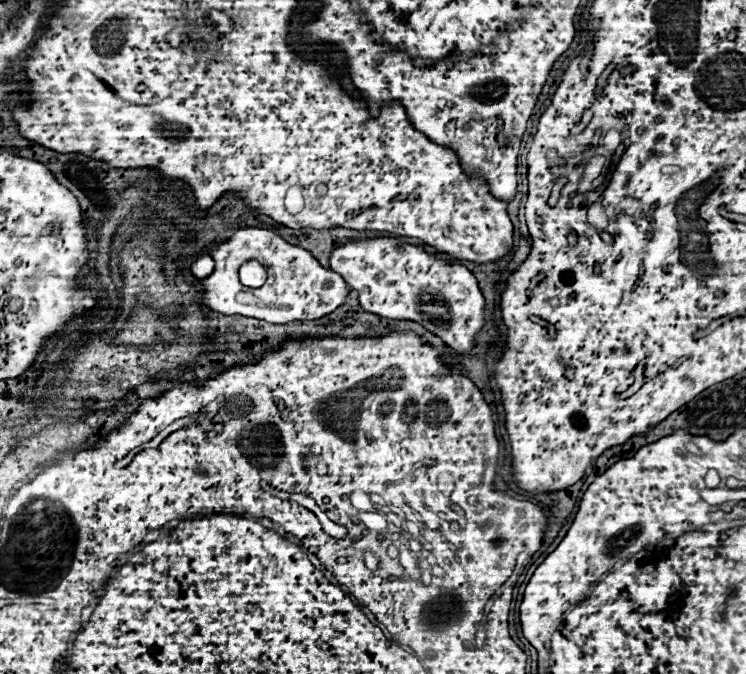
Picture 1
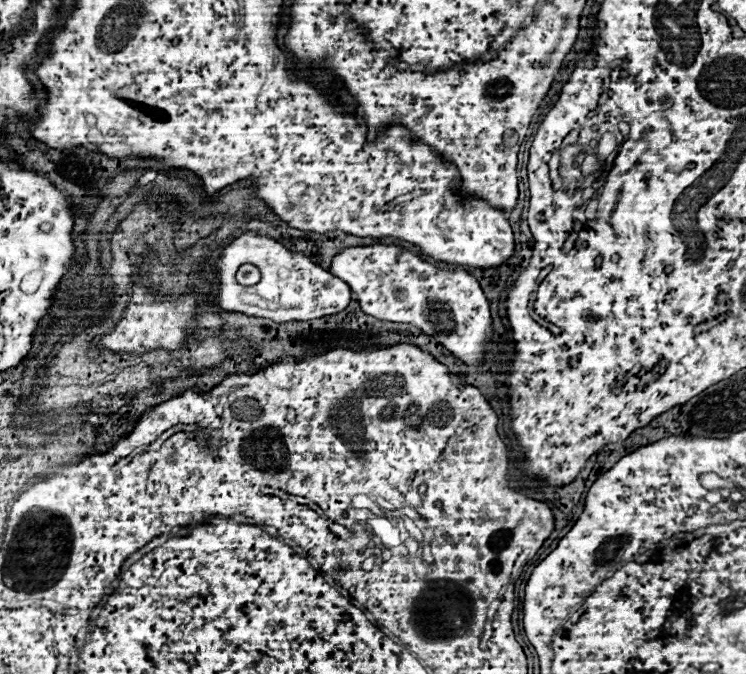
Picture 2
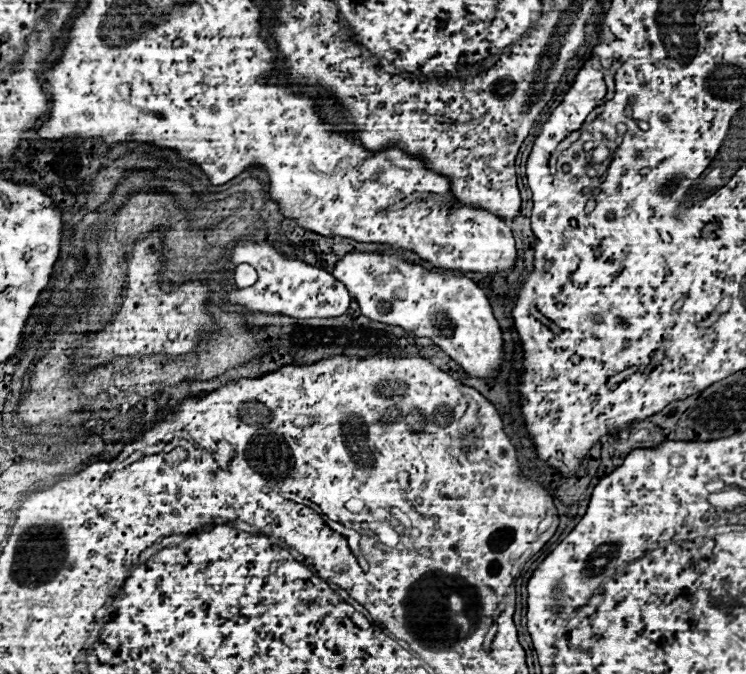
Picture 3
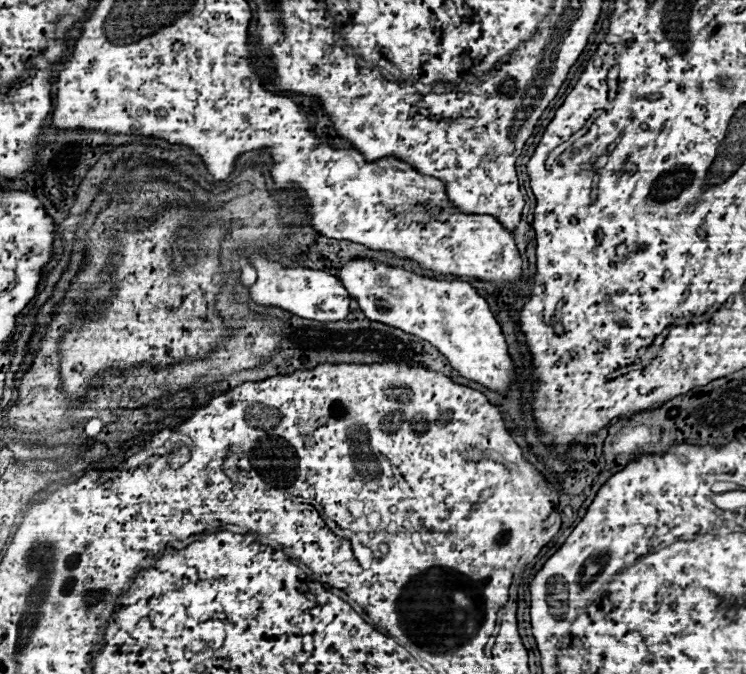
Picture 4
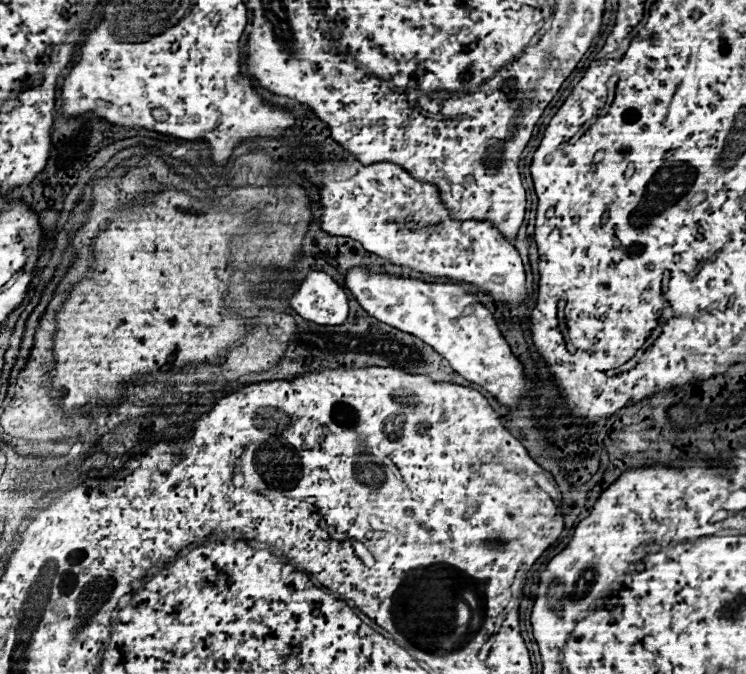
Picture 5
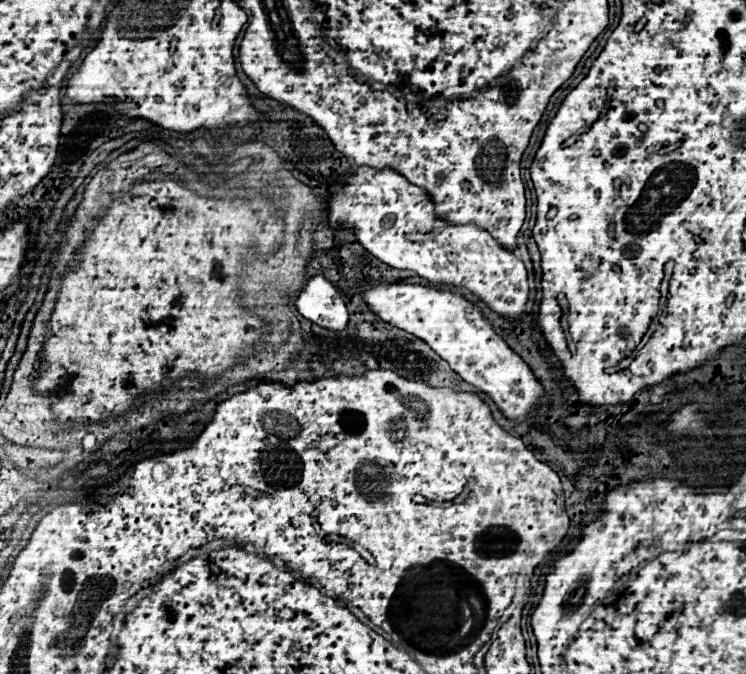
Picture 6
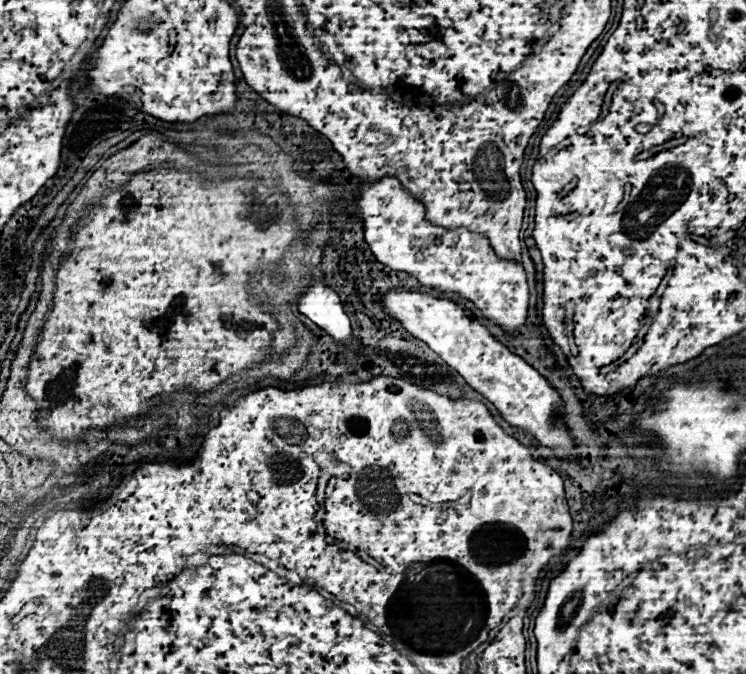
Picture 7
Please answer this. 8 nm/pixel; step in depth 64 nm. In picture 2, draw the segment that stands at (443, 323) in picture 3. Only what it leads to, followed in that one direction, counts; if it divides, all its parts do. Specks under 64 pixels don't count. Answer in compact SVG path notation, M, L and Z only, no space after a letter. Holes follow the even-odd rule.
M372 244L338 252L330 272L350 284L358 294L364 314L390 322L414 324L424 334L438 338L444 348L468 366L482 364L484 352L492 346L490 338L486 338L492 320L488 300L478 280L466 270L438 268L416 252L396 244Z

